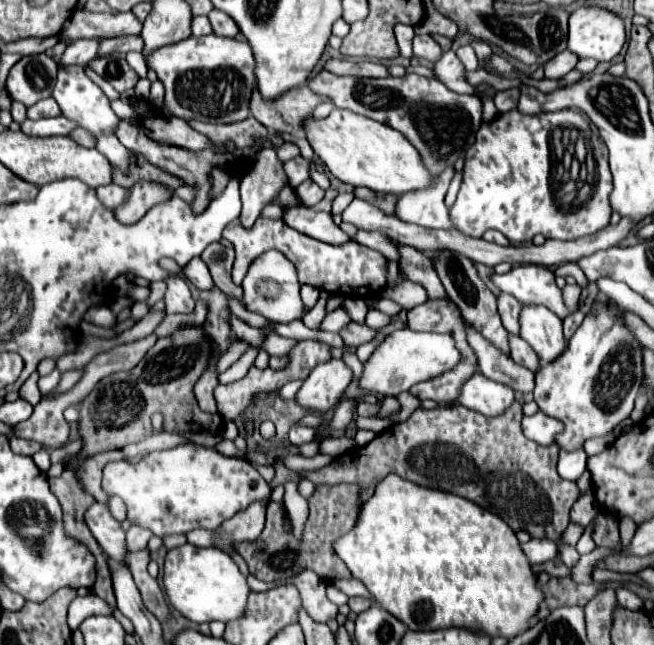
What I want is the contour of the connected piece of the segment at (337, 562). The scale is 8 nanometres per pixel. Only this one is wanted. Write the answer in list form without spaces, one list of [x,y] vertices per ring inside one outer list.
[[[339,484],[339,486],[317,488],[317,492],[309,498],[309,520],[305,524],[305,540],[299,542],[291,532],[283,530],[281,508],[277,502],[271,502],[267,506],[267,522],[265,522],[265,528],[259,540],[253,544],[239,544],[237,552],[247,562],[249,572],[263,582],[287,580],[301,566],[315,570],[323,580],[351,578],[349,568],[345,568],[345,562],[333,550],[333,542],[355,526],[357,510],[359,510],[359,488],[357,486]]]

